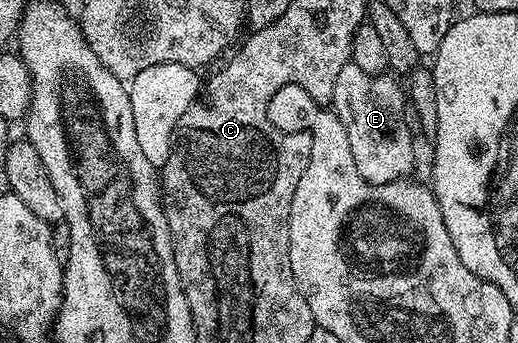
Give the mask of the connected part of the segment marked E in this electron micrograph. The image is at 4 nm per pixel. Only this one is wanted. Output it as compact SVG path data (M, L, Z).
M351 61L338 73L334 81L334 93L330 104L331 110L346 125L346 137L350 137L350 153L354 153L354 165L358 165L358 173L371 183L393 183L399 179L409 178L413 173L412 166L416 163L416 151L412 148L412 131L408 128L408 119L404 116L406 95L400 92L400 87L387 74L371 75L362 73L358 65Z

